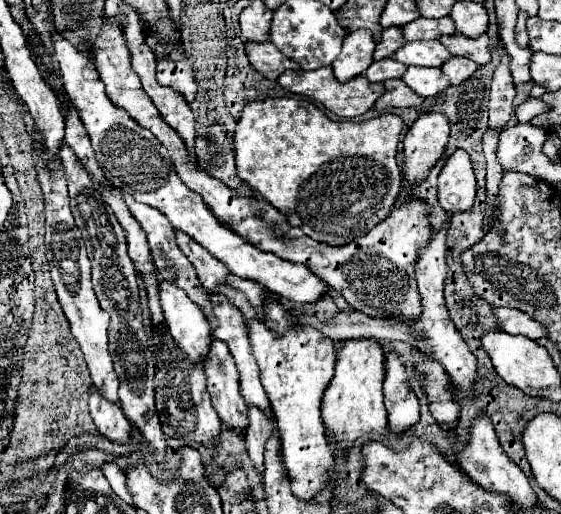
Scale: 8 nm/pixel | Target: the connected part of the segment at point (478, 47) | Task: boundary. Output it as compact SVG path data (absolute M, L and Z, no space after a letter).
M481 35L479 39L469 39L469 37L441 37L439 39L453 55L459 57L467 57L479 65L487 65L491 61L491 45L489 45L489 37Z

